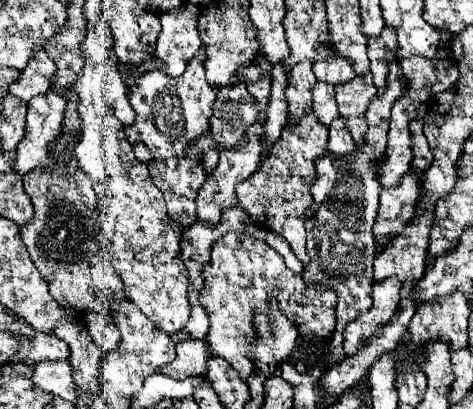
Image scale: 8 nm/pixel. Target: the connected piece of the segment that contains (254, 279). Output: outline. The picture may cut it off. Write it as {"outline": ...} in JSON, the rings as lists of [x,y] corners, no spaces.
{"outline":[[[236,233],[224,235],[214,243],[212,259],[204,267],[202,277],[204,289],[200,291],[200,301],[210,317],[206,339],[210,347],[238,371],[242,381],[248,381],[250,373],[254,373],[254,361],[246,357],[246,349],[250,349],[250,341],[254,341],[254,311],[270,309],[270,299],[276,299],[282,313],[298,325],[296,353],[300,353],[300,357],[306,357],[306,341],[310,341],[310,337],[326,337],[326,333],[334,331],[336,293],[306,287],[302,275],[292,273],[266,241]]]}

